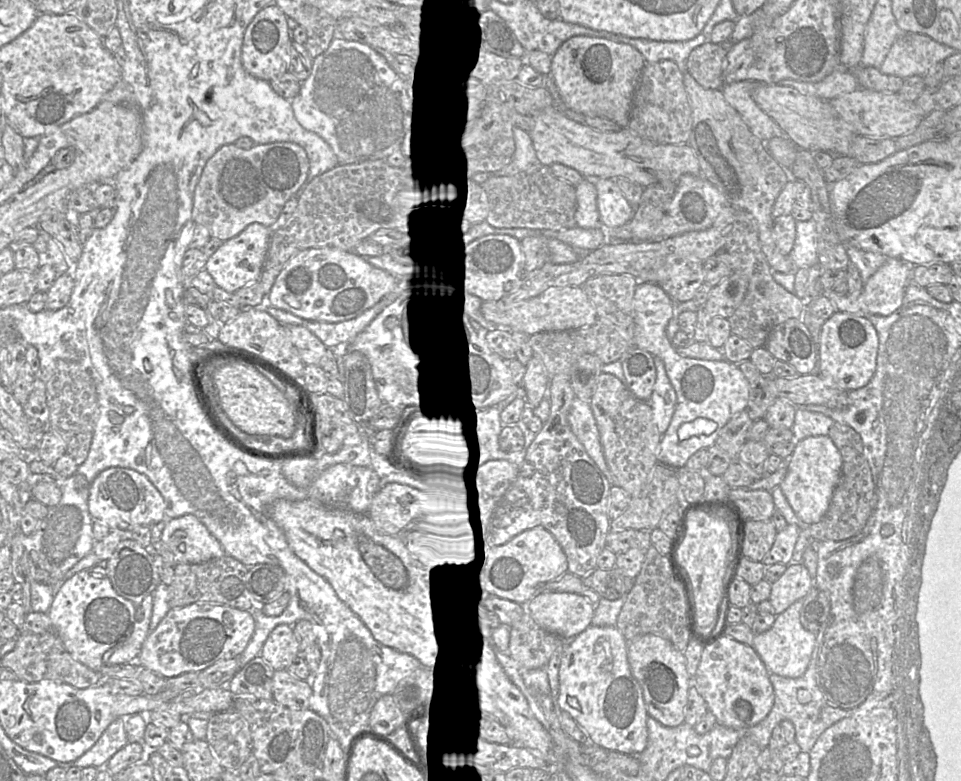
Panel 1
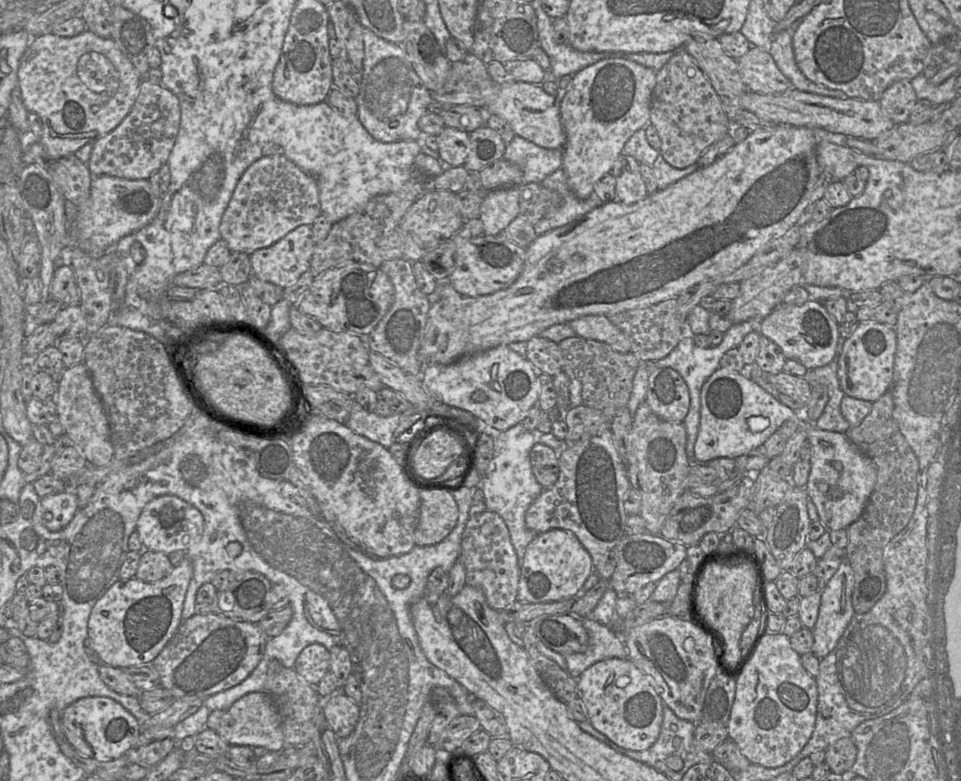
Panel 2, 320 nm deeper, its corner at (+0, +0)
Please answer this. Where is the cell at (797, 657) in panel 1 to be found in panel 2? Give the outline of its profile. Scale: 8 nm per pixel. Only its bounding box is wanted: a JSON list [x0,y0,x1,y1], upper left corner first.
[811,558,856,659]

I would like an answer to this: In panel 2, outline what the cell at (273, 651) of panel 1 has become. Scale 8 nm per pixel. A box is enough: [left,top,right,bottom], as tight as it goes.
[293,643,330,684]

